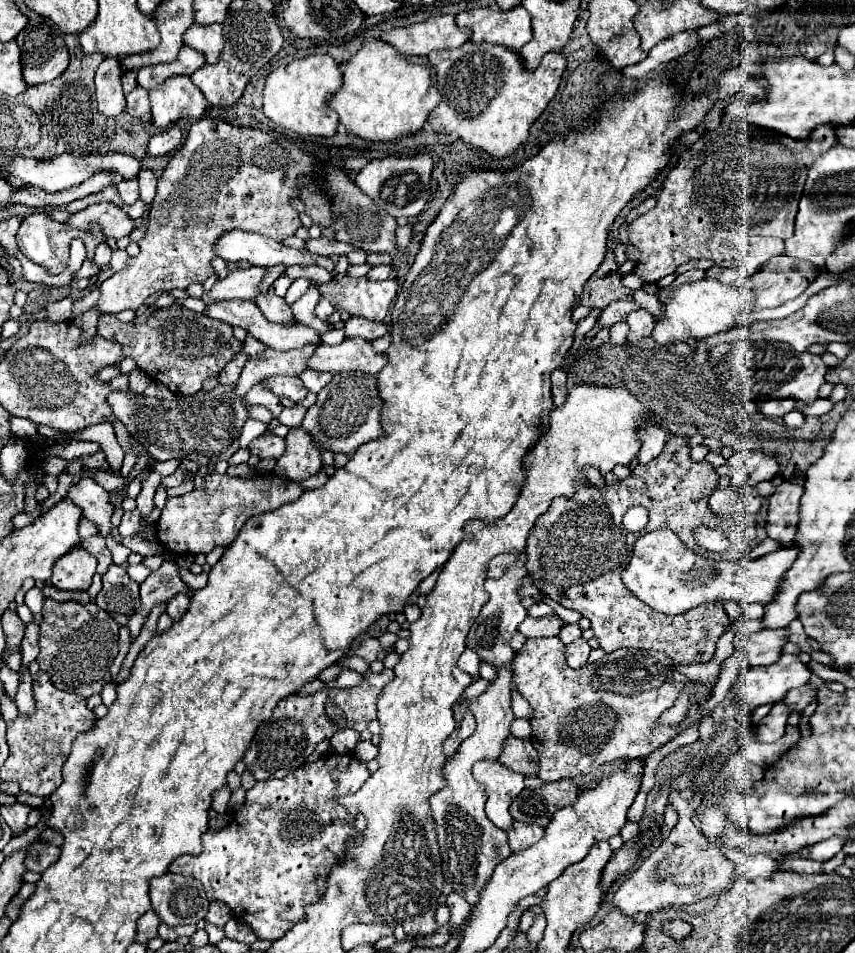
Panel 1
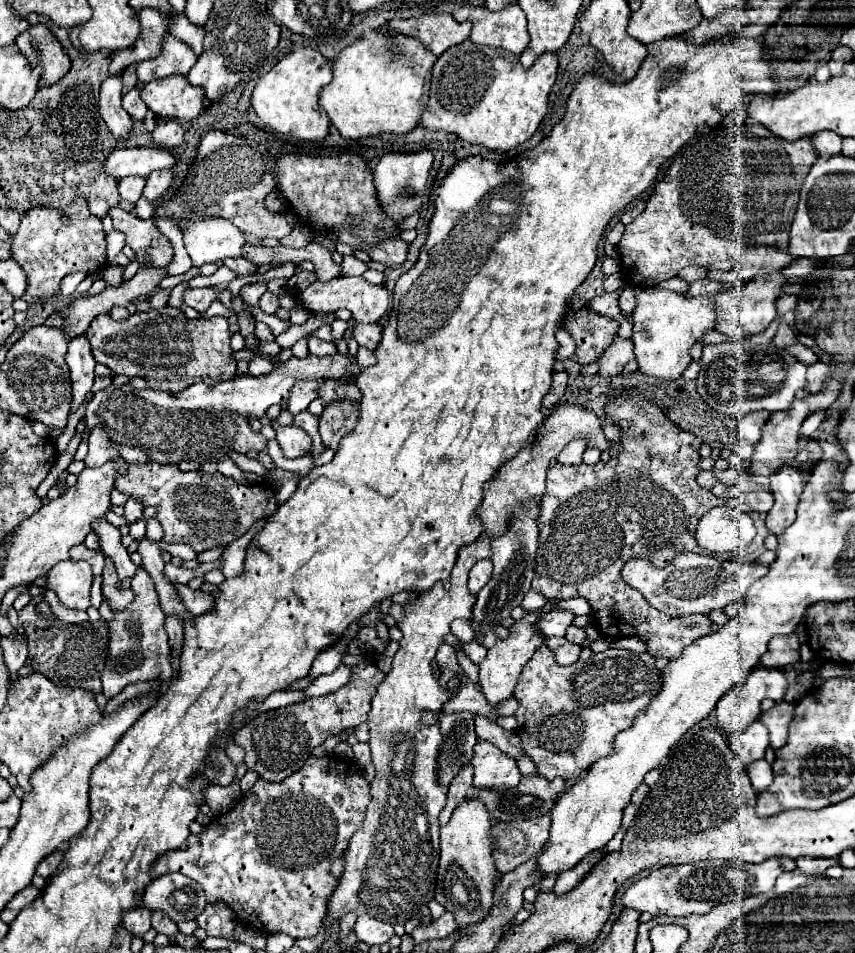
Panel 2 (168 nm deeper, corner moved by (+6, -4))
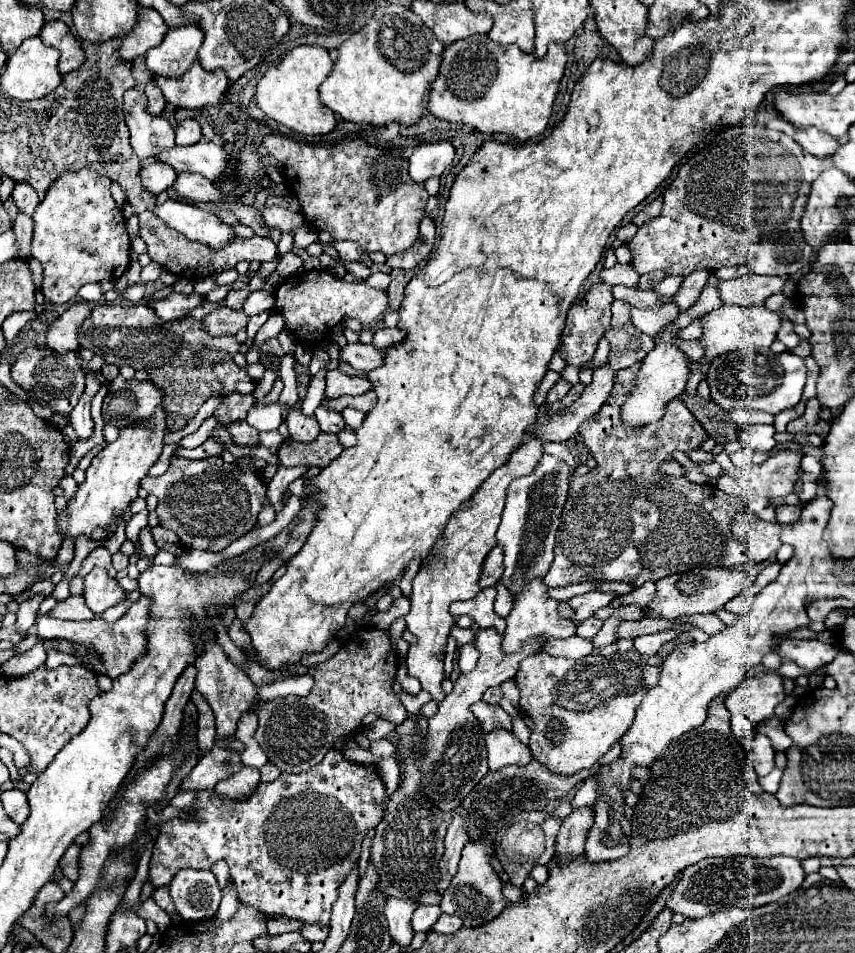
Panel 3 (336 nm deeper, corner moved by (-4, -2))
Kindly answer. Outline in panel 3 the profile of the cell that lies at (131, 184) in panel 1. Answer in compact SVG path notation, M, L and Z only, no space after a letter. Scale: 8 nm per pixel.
M154 161L152 165L142 169L144 189L150 193L156 193L156 195L170 189L170 185L174 185L176 177L178 177L178 171L164 161Z

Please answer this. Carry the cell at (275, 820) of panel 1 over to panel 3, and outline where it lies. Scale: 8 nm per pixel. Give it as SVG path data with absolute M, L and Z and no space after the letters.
M330 749L328 755L322 759L322 763L316 765L316 767L312 767L306 773L298 773L298 775L282 773L272 783L260 783L258 789L248 799L244 799L244 801L220 799L220 795L214 789L196 791L196 805L194 805L194 809L188 811L192 815L192 819L188 819L188 817L174 817L174 819L164 821L160 825L160 835L156 839L154 853L152 853L152 859L150 859L150 873L148 873L150 875L150 881L154 883L154 887L162 887L162 885L168 885L172 881L174 873L178 873L180 869L186 869L186 867L190 867L190 869L210 869L214 865L214 861L224 859L230 865L230 877L232 877L232 881L234 881L234 885L238 889L238 897L240 897L242 903L256 907L266 917L284 915L284 917L290 917L290 919L300 919L304 923L322 923L322 925L328 925L328 921L330 921L330 907L338 899L338 887L342 885L342 879L346 879L346 875L350 873L350 869L360 859L360 845L362 845L364 835L368 833L370 827L374 827L374 825L378 825L382 821L384 791L386 789L384 789L384 783L378 777L378 769L376 767L352 763L352 761L344 759L344 755L340 751L336 751L336 749Z

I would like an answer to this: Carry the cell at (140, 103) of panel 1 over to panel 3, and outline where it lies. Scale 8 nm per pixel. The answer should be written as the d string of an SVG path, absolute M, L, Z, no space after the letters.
M154 81L146 85L146 95L148 95L148 109L152 111L152 115L160 115L162 109L166 107L166 99Z

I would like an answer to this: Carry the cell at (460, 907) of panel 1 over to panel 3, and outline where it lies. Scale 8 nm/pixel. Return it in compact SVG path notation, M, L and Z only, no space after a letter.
M442 915L436 923L434 923L434 927L432 927L432 931L436 931L436 933L456 933L458 929L462 927L462 921L458 919L458 917L452 917L452 915Z

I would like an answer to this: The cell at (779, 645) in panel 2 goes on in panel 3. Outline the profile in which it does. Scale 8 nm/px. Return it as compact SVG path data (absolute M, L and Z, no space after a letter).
M784 639L780 645L780 657L792 659L798 667L814 671L834 661L838 649L818 639Z

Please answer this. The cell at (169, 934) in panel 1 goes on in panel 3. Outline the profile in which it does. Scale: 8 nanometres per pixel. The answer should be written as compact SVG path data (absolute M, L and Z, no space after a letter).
M168 885L156 889L156 893L154 893L154 901L156 901L160 907L164 907L164 911L168 911L168 915L174 915L174 913L176 913L176 909L174 909L174 901L172 901L172 897L170 897L170 889L168 889Z

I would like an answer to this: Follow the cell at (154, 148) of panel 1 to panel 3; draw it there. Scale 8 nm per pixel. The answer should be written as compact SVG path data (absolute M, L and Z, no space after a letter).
M184 119L176 127L176 145L192 145L202 139L202 129L196 119Z

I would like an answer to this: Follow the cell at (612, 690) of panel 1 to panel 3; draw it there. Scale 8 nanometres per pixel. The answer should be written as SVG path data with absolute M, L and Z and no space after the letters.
M636 649L614 653L612 657L588 655L586 659L556 659L546 653L532 655L520 663L514 677L520 689L520 715L530 729L530 749L534 759L560 775L574 775L580 769L592 767L630 727L642 695L658 681L658 667L646 665Z

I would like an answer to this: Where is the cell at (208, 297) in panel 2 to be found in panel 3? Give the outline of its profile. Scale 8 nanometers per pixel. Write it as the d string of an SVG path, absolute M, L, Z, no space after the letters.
M170 293L160 301L150 303L150 307L154 309L154 313L162 319L162 321L172 321L172 319L180 319L184 317L190 309L198 307L204 303L204 297L198 293L192 295L180 295L180 293Z

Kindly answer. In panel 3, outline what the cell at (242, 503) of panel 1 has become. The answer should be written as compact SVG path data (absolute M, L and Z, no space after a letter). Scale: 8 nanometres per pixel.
M220 455L198 461L174 457L164 475L144 477L142 487L158 497L156 515L164 529L176 533L184 547L210 553L222 551L254 529L266 495L266 485L256 467L226 463Z

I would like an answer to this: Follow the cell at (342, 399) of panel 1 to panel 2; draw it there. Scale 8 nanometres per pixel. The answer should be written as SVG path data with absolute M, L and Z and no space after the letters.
M340 399L332 401L324 407L320 415L320 437L322 443L338 451L342 437L350 435L360 421L360 401L350 401L350 399Z

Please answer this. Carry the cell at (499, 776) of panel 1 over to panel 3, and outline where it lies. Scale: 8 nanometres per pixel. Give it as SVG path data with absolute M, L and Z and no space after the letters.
M496 727L486 735L486 749L490 769L500 769L506 765L526 765L532 759L530 747L504 727Z

